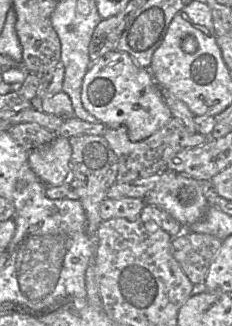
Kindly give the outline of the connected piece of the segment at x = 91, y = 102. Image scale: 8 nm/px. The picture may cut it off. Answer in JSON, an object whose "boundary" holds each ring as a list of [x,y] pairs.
{"boundary":[[[110,51],[91,63],[83,79],[81,101],[107,128],[124,128],[132,142],[150,137],[173,118],[152,73],[123,51]]]}

